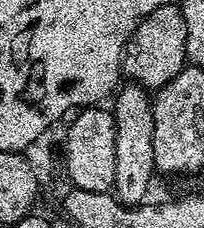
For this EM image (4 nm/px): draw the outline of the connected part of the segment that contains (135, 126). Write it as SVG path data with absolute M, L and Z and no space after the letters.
M123 84L113 98L114 133L114 194L122 203L140 205L149 198L148 186L158 172L154 165L153 111L149 92L140 84Z

